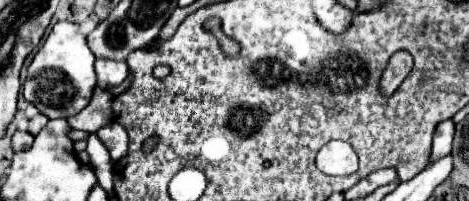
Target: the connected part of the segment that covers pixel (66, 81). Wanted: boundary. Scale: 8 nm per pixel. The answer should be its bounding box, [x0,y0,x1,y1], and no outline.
[24,22,96,120]

